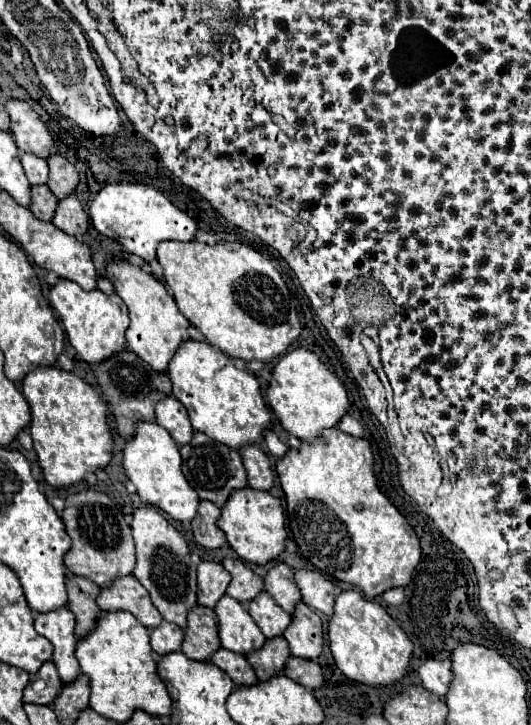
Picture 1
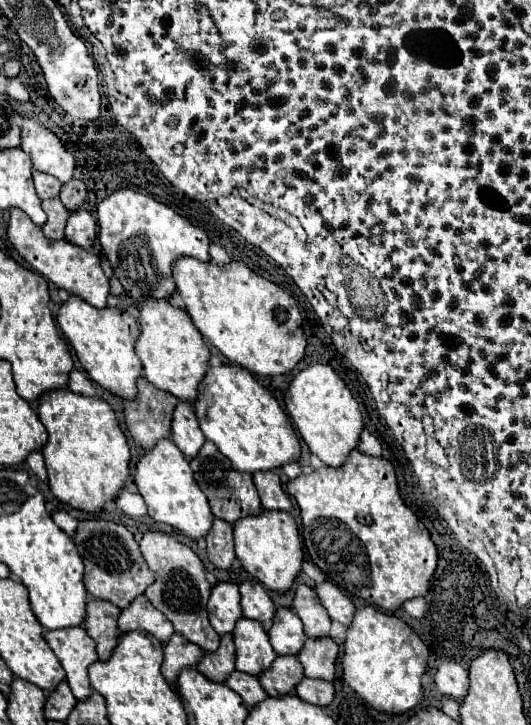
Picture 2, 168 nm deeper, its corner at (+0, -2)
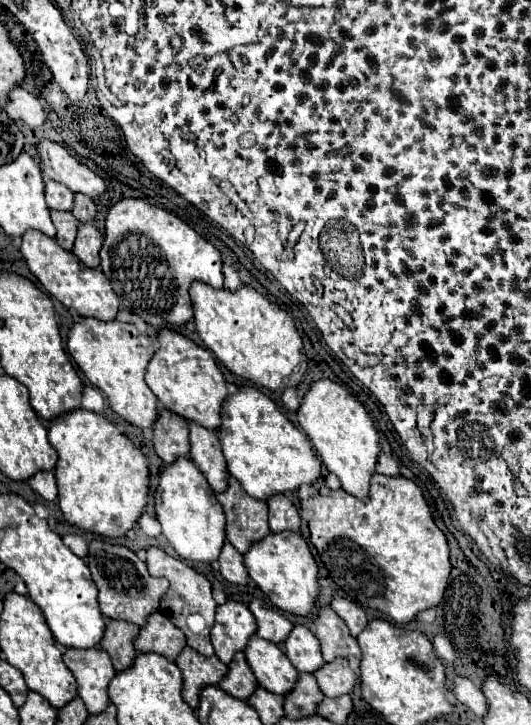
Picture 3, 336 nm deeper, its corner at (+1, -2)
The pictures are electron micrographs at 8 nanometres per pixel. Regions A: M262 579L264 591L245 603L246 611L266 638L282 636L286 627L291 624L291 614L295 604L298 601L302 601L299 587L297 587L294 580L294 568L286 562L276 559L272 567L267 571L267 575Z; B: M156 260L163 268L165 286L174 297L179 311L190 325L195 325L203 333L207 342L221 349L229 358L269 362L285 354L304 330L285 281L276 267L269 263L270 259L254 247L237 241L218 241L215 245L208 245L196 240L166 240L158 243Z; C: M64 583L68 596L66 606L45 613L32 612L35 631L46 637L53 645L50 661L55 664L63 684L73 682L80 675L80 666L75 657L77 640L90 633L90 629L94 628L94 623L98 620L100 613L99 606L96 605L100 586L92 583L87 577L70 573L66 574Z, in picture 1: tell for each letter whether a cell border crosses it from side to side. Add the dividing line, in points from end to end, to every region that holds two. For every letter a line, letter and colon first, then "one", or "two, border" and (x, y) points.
A: two, border (264, 589), (277, 603), (290, 614)
B: one
C: two, border (66, 606), (74, 617), (73, 632), (77, 638)

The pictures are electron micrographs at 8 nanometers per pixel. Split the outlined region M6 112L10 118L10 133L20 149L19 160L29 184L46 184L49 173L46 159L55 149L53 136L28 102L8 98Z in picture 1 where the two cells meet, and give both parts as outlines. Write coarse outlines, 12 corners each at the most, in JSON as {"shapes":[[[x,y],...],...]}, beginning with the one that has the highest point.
{"shapes":[[[8,98],[10,133],[20,152],[47,159],[54,139],[36,109]],[[20,152],[19,160],[31,186],[47,183],[46,159]]]}

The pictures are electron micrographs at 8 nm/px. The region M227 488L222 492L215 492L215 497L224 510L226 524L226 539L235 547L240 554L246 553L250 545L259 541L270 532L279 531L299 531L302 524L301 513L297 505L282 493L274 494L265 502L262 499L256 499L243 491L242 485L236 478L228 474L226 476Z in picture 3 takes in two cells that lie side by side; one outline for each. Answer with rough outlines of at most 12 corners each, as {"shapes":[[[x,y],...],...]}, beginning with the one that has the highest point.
{"shapes":[[[226,476],[215,492],[240,554],[271,531],[268,506]],[[282,493],[265,501],[271,532],[299,531],[297,505]]]}

